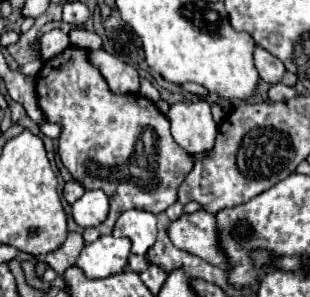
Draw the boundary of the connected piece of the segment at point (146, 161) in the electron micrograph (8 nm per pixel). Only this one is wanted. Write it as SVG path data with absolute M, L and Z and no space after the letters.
M68 46L56 58L50 58L48 62L44 62L42 70L34 78L38 106L44 112L44 118L48 122L58 124L62 130L58 136L58 154L60 154L62 164L68 168L72 178L80 182L86 190L100 188L110 198L108 218L100 226L84 230L86 244L94 242L96 238L104 234L112 234L114 222L124 210L144 208L152 214L164 212L170 204L176 202L178 186L182 184L184 176L192 168L192 160L188 158L188 152L176 146L170 134L170 122L164 114L158 112L156 104L140 94L112 94L108 82L104 82L104 76L100 74L100 70L92 66L88 54L90 52L84 48Z

